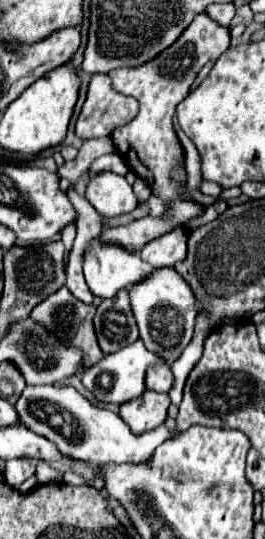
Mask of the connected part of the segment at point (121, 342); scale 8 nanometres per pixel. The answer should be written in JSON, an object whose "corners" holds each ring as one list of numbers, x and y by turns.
{"corners":[[120,291,112,299,104,299,94,317,100,349,108,355,138,339,138,327,128,303,128,293]]}

